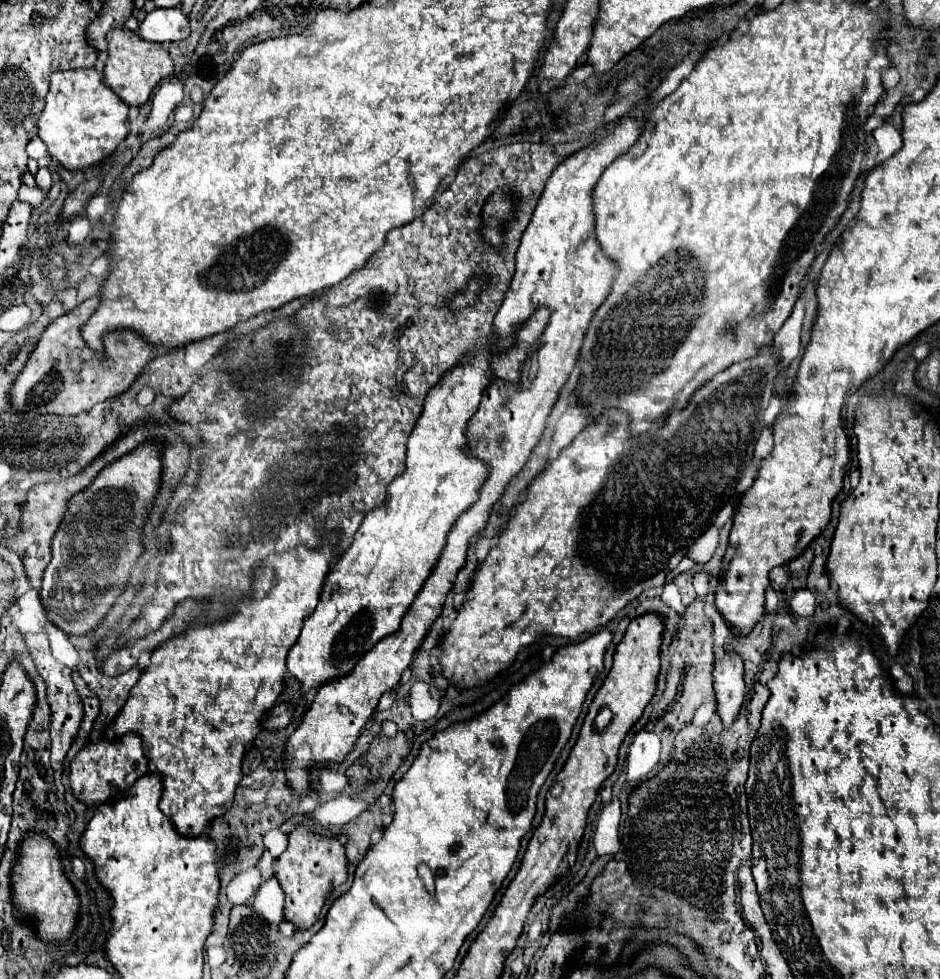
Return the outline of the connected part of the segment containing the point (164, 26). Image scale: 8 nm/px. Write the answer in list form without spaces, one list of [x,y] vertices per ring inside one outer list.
[[[178,7],[154,9],[140,23],[138,33],[146,41],[172,43],[172,41],[182,41],[190,37],[190,23],[188,23],[188,17]]]

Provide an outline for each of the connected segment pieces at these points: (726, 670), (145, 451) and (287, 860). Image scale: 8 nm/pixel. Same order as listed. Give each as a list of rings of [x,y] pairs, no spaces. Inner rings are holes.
[[[726,653],[722,661],[714,663],[714,691],[716,711],[726,727],[730,727],[744,703],[744,667],[742,659]]]
[[[144,443],[134,451],[130,451],[128,455],[120,457],[118,461],[110,463],[106,469],[102,469],[100,475],[94,479],[94,483],[88,487],[88,491],[82,491],[82,495],[74,495],[74,501],[70,501],[70,511],[66,511],[66,519],[62,521],[58,535],[54,535],[54,555],[44,571],[44,581],[40,591],[40,601],[46,609],[46,615],[58,629],[70,635],[90,633],[108,613],[116,597],[124,591],[124,583],[128,581],[136,559],[144,551],[140,537],[142,537],[142,527],[148,519],[148,509],[152,507],[152,501],[160,487],[160,471],[162,471],[160,459],[162,459],[162,445]]]
[[[296,827],[288,835],[288,847],[278,857],[276,865],[276,879],[286,895],[284,921],[290,921],[298,931],[316,923],[326,899],[332,895],[332,887],[338,887],[348,879],[344,845],[334,837],[308,833],[304,827]]]

